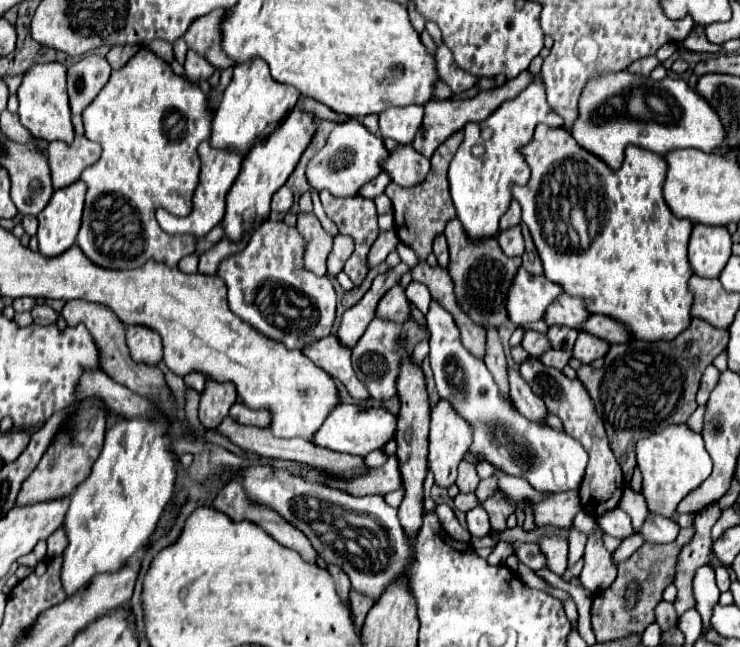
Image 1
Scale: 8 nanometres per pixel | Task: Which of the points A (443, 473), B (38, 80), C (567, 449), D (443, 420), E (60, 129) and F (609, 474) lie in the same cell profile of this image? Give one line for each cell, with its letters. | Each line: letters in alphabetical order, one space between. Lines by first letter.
A D
B E
C
F

